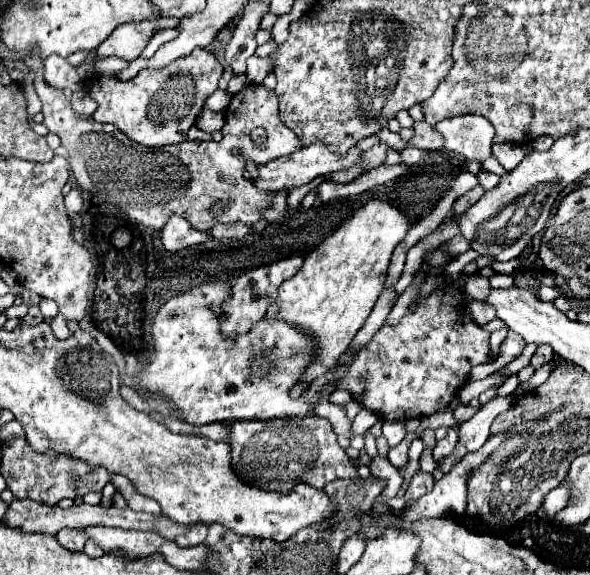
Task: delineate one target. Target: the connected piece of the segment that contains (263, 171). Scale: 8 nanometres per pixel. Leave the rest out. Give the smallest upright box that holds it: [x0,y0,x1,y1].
[254,141,364,191]

